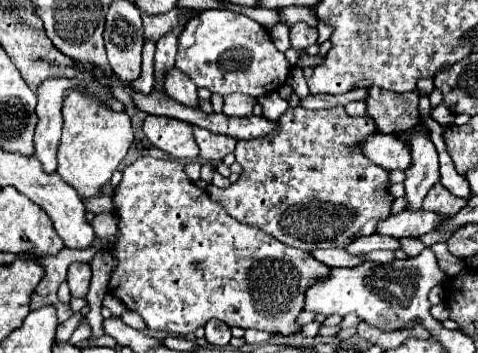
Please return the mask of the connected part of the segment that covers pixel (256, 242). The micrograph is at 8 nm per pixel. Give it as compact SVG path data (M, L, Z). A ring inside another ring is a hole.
M138 157L122 171L114 205L120 231L112 251L118 257L118 267L110 279L110 293L130 311L140 313L152 331L186 337L216 317L230 327L252 327L288 337L300 329L296 317L304 307L304 291L314 279L328 277L326 265L310 253L288 247L260 229L232 219L218 203L210 201L206 191L186 177L180 161Z

